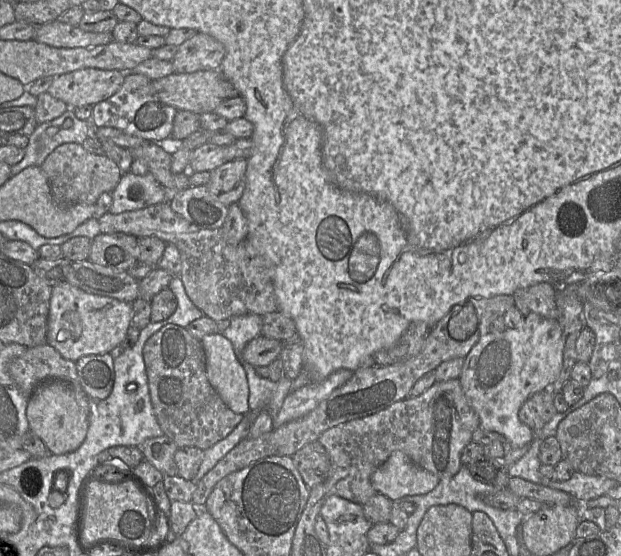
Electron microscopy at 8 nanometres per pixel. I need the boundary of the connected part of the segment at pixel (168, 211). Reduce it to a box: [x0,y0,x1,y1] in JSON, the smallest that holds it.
[98,202,278,322]

